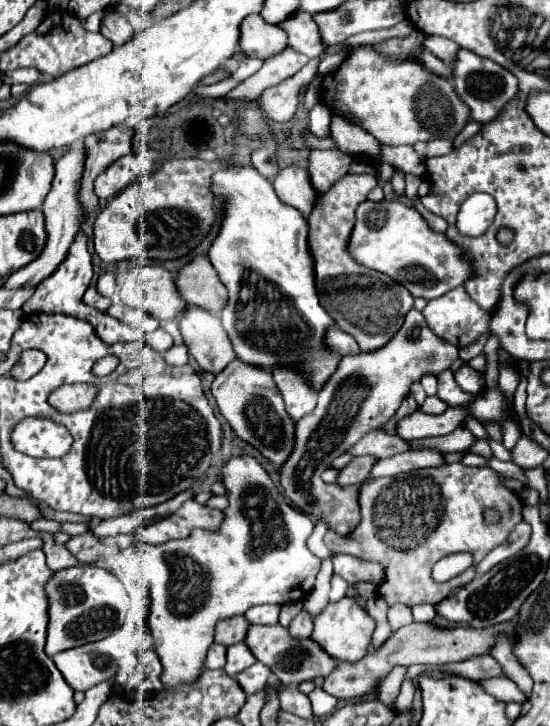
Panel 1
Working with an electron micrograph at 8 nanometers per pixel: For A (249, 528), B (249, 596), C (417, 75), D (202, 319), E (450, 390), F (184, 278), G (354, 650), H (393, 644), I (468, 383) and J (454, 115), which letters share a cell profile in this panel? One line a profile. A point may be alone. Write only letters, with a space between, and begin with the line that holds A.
A B
C J
D
E
F
G
H
I

